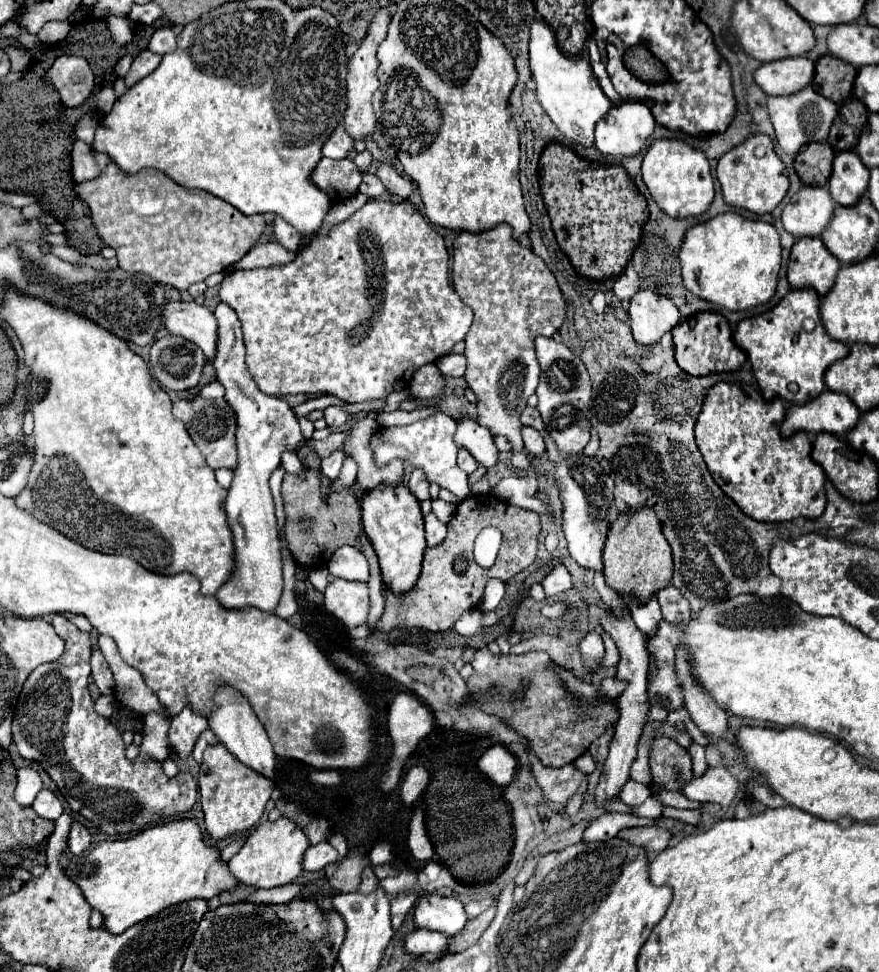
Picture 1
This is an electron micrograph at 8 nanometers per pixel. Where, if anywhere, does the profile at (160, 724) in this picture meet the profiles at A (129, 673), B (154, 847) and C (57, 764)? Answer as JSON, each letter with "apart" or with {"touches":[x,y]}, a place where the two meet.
{"A":{"touches":[155,712]},"B":"apart","C":{"touches":[151,756]}}

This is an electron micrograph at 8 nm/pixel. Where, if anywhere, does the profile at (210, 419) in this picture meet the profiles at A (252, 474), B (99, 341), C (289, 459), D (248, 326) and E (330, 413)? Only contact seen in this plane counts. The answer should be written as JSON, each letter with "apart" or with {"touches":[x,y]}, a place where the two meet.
{"A":{"touches":[236,430]},"B":{"touches":[191,438]},"C":"apart","D":"apart","E":"apart"}

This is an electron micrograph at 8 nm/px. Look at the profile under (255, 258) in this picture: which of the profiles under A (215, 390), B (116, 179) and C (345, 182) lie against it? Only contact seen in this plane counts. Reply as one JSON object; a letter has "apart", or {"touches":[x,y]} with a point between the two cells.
{"A":"apart","B":{"touches":[243,257]},"C":"apart"}

